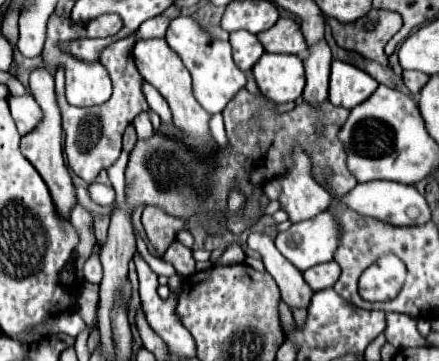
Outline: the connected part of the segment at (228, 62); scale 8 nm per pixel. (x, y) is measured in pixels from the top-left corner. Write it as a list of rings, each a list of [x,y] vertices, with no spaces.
[[[177,16],[169,24],[165,40],[167,40],[169,48],[179,54],[179,58],[185,64],[185,68],[189,68],[189,72],[193,76],[193,96],[197,98],[197,102],[209,114],[223,112],[225,106],[229,104],[229,100],[233,100],[235,94],[245,88],[247,78],[237,68],[237,64],[233,62],[229,42],[219,42],[219,40],[207,38],[207,34],[203,32],[203,28],[191,16]]]

